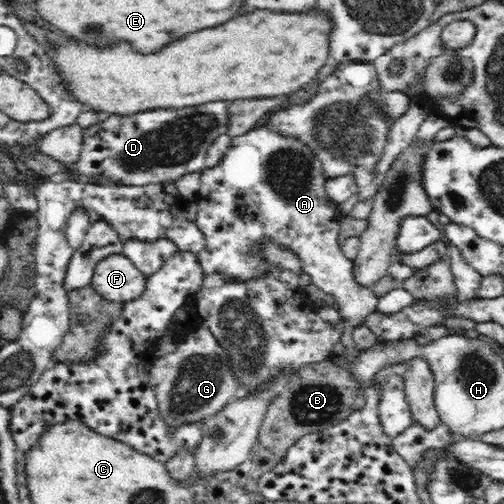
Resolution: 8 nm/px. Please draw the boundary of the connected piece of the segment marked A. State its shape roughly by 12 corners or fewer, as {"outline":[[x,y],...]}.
{"outline":[[264,125],[201,173],[206,275],[258,279],[268,237],[334,298],[343,360],[379,298],[303,140]]}

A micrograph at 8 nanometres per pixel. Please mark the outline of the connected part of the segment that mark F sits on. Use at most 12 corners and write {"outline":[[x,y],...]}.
{"outline":[[121,253],[96,265],[91,284],[106,300],[140,298],[148,277]]}

